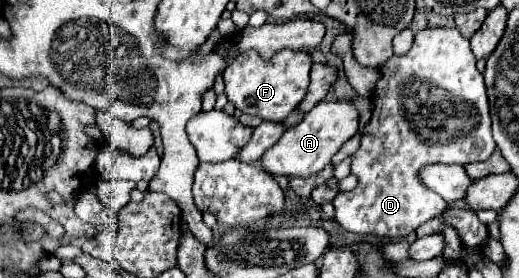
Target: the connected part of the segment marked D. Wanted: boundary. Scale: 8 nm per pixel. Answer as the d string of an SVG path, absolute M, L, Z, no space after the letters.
M425 28L425 30L415 34L415 42L413 42L413 46L411 46L411 50L407 54L391 56L383 64L383 76L379 76L377 86L375 86L375 94L373 94L371 100L373 100L373 116L365 124L365 128L361 130L361 146L359 146L359 150L351 156L351 174L357 176L357 186L351 192L335 196L335 200L333 200L335 220L347 232L353 232L353 234L377 236L377 238L405 238L411 232L415 232L421 224L425 224L427 220L439 216L447 208L447 202L439 194L435 194L433 190L427 190L425 184L419 180L419 170L423 166L429 166L429 164L449 164L449 160L487 160L493 154L495 142L493 142L493 136L491 136L491 116L489 116L487 90L485 90L485 84L483 84L483 76L475 68L475 60L473 60L473 52L471 52L469 40L463 38L457 28L433 28L433 30Z

